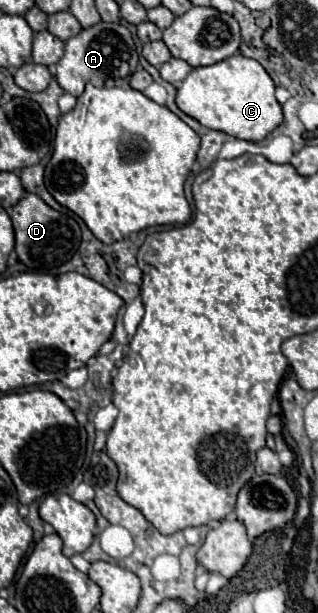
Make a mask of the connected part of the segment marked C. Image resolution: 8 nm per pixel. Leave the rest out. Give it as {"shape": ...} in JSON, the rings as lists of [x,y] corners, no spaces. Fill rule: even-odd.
{"shape":[[[234,54],[212,66],[192,68],[178,88],[176,106],[202,126],[248,142],[264,140],[282,122],[282,108],[274,98],[272,78],[256,60],[242,54]]]}

